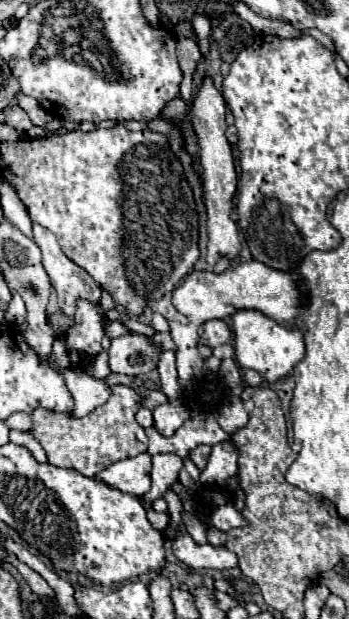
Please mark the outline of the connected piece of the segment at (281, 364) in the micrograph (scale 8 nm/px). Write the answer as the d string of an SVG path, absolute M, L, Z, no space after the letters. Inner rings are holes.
M241 309L231 317L231 329L233 329L233 349L235 359L239 367L257 371L267 383L275 383L289 375L293 367L305 357L305 345L303 335L299 329L289 331L285 327L279 327L273 319L265 317L259 311L247 311Z

